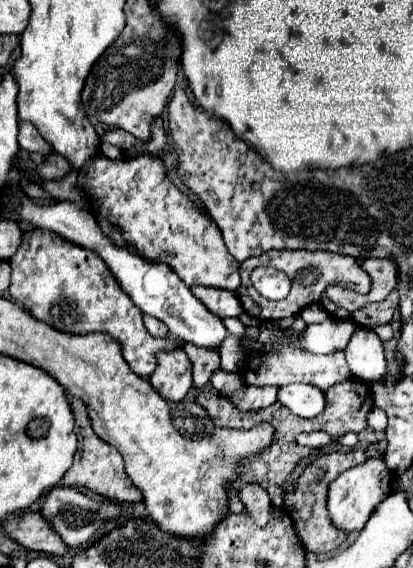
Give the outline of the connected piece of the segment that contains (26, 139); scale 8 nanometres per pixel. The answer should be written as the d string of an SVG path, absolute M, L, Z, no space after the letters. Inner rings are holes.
M31 122L19 124L19 144L21 144L21 148L27 150L27 152L39 152L39 154L43 154L43 156L53 154L51 144L47 144L47 142L39 136L39 130L37 130Z

